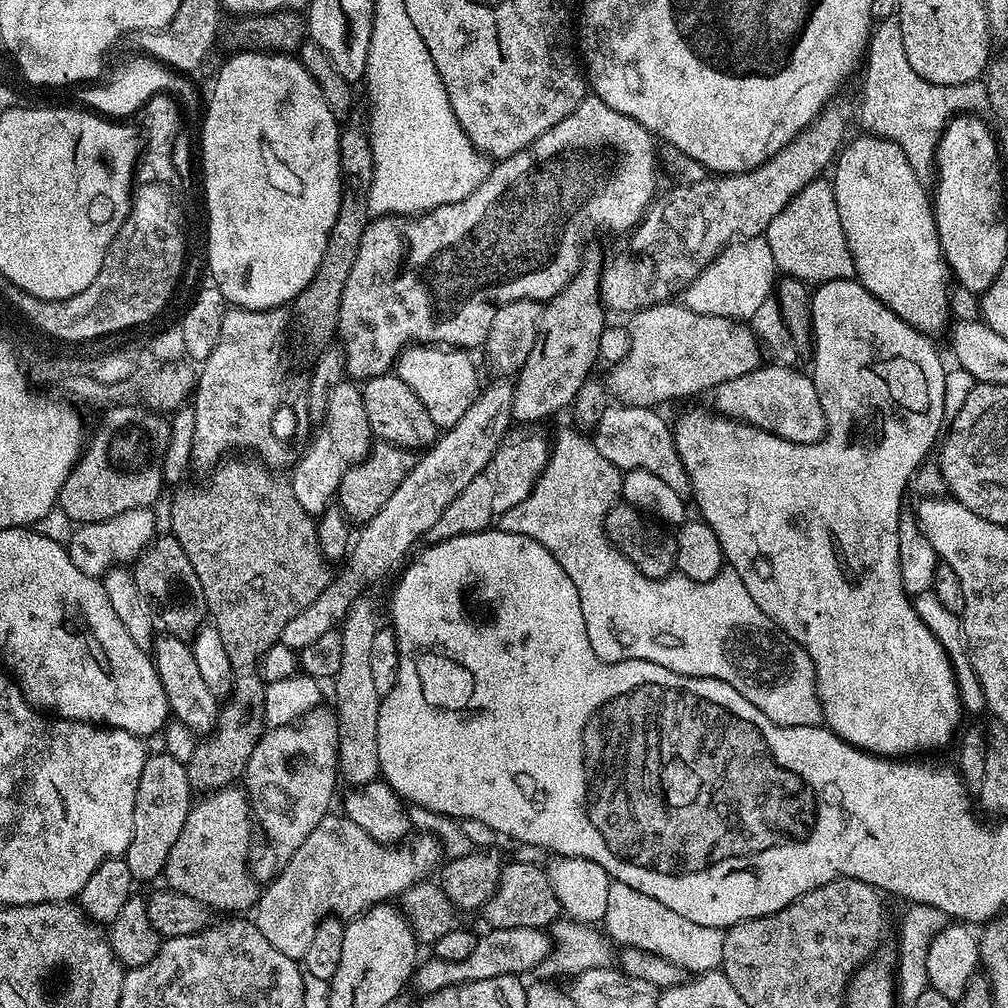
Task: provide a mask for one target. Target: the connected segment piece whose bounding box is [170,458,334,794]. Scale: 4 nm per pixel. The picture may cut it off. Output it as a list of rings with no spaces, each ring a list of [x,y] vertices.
[[[236,458],[221,460],[215,468],[205,475],[208,477],[201,484],[192,484],[189,488],[184,488],[185,486],[177,487],[175,489],[177,492],[172,496],[171,535],[176,537],[177,542],[182,546],[182,550],[186,550],[186,558],[190,558],[190,566],[194,566],[194,574],[198,574],[198,582],[202,582],[204,600],[208,603],[211,619],[216,619],[213,621],[218,634],[222,634],[222,642],[226,645],[226,655],[230,658],[230,670],[232,671],[232,692],[220,704],[220,716],[216,719],[214,731],[207,738],[201,739],[204,741],[189,756],[186,756],[188,781],[193,793],[196,794],[217,792],[220,788],[235,785],[243,777],[246,770],[246,762],[250,762],[250,754],[254,754],[254,746],[258,746],[258,742],[264,737],[266,731],[264,723],[264,689],[266,683],[261,676],[261,660],[271,647],[278,643],[282,630],[286,630],[286,622],[290,622],[290,618],[294,618],[294,614],[306,610],[306,606],[310,606],[330,586],[334,575],[333,565],[323,556],[322,547],[320,547],[318,542],[318,534],[316,533],[317,521],[309,512],[302,510],[302,505],[298,503],[298,498],[294,498],[291,479],[287,475],[269,468],[267,464],[259,459],[232,459]]]

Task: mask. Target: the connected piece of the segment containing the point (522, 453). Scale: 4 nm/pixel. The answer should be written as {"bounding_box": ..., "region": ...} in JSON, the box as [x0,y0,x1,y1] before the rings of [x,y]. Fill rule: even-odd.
{"bounding_box":[427,430,550,541],"region":[[[536,430],[509,431],[492,456],[492,461],[480,471],[478,478],[474,478],[474,482],[470,482],[470,486],[466,486],[466,490],[462,490],[462,494],[458,494],[458,498],[454,498],[454,502],[442,512],[442,518],[434,522],[427,534],[429,541],[449,540],[464,532],[482,532],[493,523],[497,515],[496,508],[500,508],[501,513],[508,512],[528,497],[548,464],[550,455],[549,437],[532,431]]]}

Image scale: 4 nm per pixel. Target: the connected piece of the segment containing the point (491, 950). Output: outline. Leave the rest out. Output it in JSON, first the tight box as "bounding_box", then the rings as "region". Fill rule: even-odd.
{"bounding_box":[411,928,554,994],"region":[[[493,928],[485,933],[485,936],[481,935],[477,939],[474,954],[470,954],[470,958],[464,958],[462,962],[446,962],[435,958],[421,959],[412,973],[411,987],[416,987],[420,994],[427,994],[466,982],[478,982],[482,978],[523,977],[524,972],[531,973],[554,951],[551,935],[538,928]]]}

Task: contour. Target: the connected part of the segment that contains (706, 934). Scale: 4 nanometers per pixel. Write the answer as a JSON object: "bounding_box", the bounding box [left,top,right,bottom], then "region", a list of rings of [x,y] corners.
{"bounding_box":[602,881,725,974],"region":[[[611,881],[602,926],[609,939],[617,945],[654,953],[674,962],[688,974],[715,972],[722,962],[725,929],[698,926],[698,922],[690,922],[690,918],[683,918],[625,883]]]}

